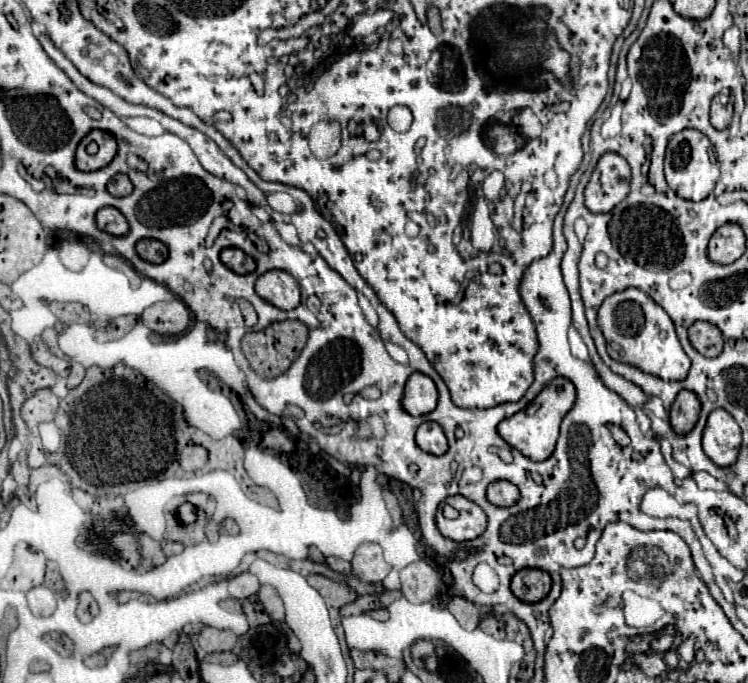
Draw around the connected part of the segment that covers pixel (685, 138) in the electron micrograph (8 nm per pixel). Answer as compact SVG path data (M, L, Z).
M682 130L676 136L670 138L668 150L666 150L666 162L664 162L664 172L666 172L666 180L668 186L686 200L692 202L700 202L704 198L708 198L714 192L714 184L720 176L714 152L712 152L712 144L710 140L698 132L698 130Z

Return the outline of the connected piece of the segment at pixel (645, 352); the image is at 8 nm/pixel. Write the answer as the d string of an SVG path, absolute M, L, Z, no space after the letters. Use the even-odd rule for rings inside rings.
M628 288L616 292L604 300L598 310L598 326L608 344L616 342L624 350L622 362L640 368L646 374L658 376L662 380L684 380L690 370L690 358L682 350L674 322L648 294L638 288Z

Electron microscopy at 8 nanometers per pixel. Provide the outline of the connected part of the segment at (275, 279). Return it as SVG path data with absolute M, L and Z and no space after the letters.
M270 270L258 276L256 294L268 304L282 310L292 310L300 304L300 286L284 270Z

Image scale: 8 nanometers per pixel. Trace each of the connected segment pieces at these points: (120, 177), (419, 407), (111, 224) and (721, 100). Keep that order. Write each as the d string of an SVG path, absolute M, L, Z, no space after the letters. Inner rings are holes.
M116 174L110 182L108 182L108 192L112 196L128 196L132 192L132 182L126 174Z
M414 372L406 382L402 408L412 416L422 416L436 408L436 400L438 400L438 390L434 382L426 374Z
M100 208L96 212L96 226L102 232L108 232L112 236L124 236L128 232L128 222L126 218L116 210L116 208Z
M718 94L712 100L710 108L710 122L716 130L724 130L732 120L732 102L726 94Z

